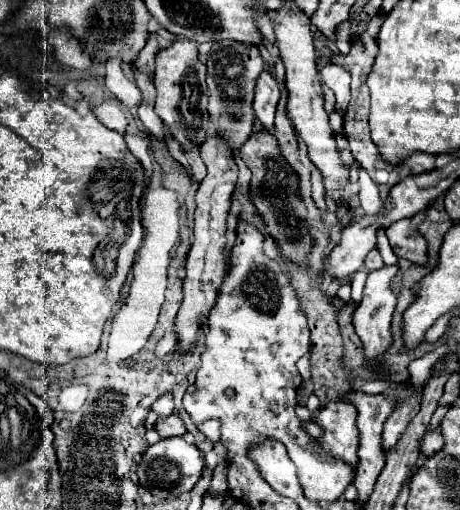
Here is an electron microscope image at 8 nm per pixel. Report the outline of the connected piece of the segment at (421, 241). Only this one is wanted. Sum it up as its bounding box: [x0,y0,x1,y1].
[385,219,429,265]

